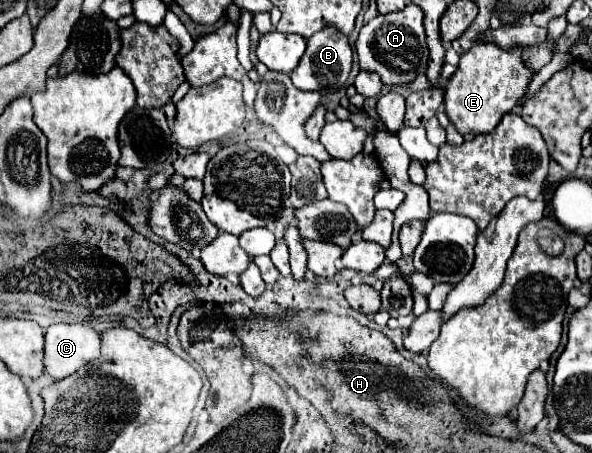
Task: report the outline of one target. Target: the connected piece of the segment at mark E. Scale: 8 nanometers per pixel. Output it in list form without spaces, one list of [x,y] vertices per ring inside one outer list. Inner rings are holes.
[[[482,43],[474,45],[460,57],[456,73],[444,87],[444,103],[450,123],[456,125],[456,129],[462,135],[490,133],[496,129],[496,125],[502,121],[506,113],[518,111],[534,77],[534,71],[526,65],[522,53],[524,47],[502,49],[492,43]]]

